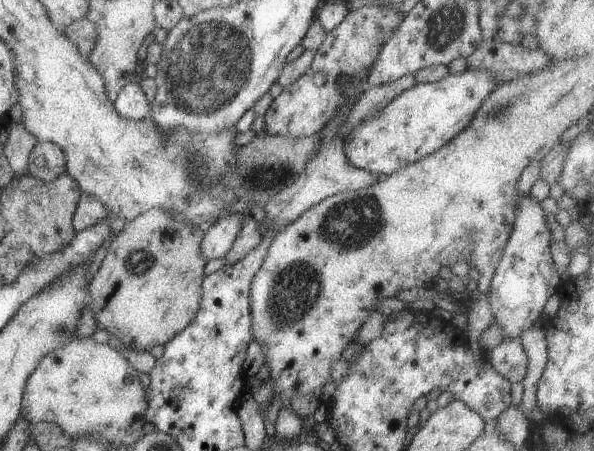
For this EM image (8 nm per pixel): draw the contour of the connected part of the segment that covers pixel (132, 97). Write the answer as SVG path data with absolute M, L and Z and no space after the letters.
M128 83L113 102L116 112L131 121L150 119L151 106L139 83Z

